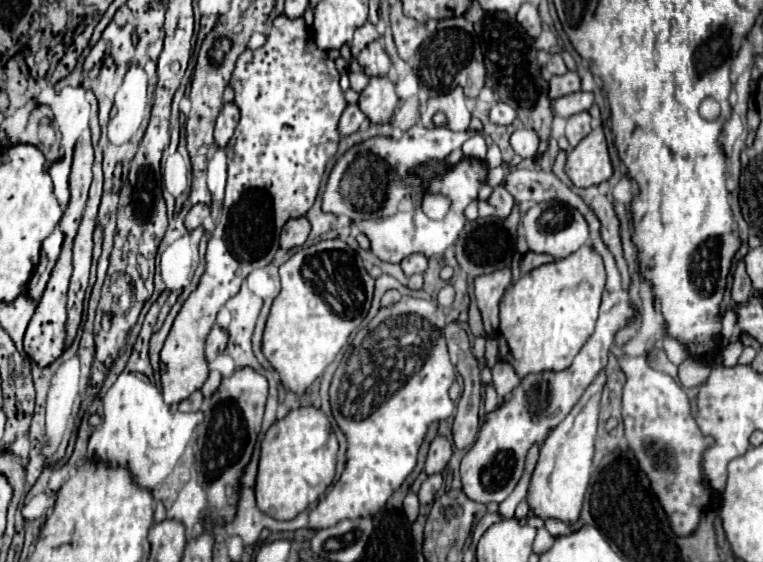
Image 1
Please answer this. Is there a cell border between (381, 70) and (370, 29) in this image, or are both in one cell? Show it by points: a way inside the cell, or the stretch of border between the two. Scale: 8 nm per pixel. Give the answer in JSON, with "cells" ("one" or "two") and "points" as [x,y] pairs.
{"cells":"two","points":[[355,57],[357,57],[357,53],[360,53],[369,43],[372,43],[374,40],[380,39]]}

